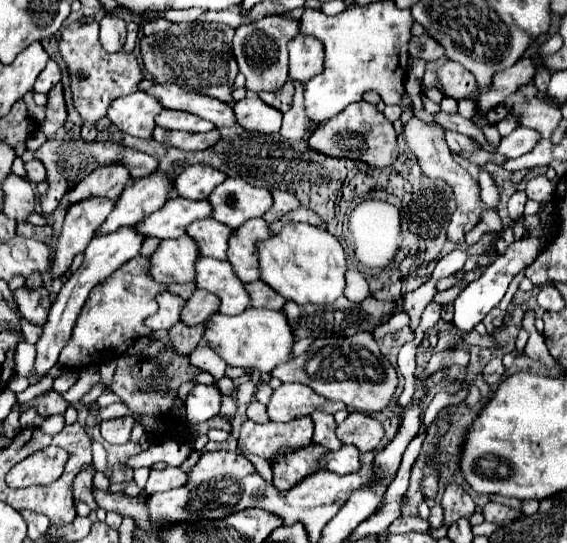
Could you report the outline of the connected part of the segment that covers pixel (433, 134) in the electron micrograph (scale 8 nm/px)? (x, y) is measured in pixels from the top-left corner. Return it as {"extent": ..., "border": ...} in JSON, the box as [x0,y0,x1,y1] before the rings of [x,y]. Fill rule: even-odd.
{"extent":[405,117,481,243],"border":[[[411,117],[409,123],[405,125],[405,141],[407,141],[407,147],[411,147],[411,151],[417,155],[419,165],[423,167],[423,173],[427,177],[443,179],[447,185],[451,185],[451,189],[455,193],[457,209],[451,215],[451,223],[449,223],[449,229],[447,229],[447,239],[451,243],[463,243],[465,233],[471,231],[481,219],[481,187],[479,187],[479,183],[459,163],[455,163],[451,159],[451,151],[445,143],[441,125],[425,125],[421,119]]]}

